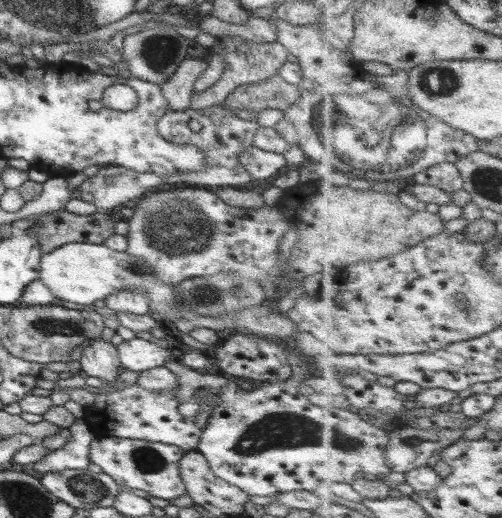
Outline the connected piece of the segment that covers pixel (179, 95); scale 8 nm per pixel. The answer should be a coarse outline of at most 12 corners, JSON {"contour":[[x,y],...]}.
{"contour":[[191,56],[160,85],[167,112],[190,107],[193,84],[207,66]]}

